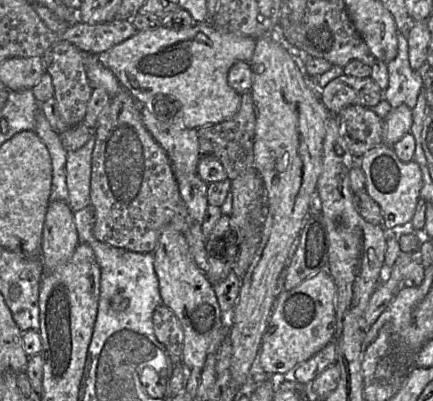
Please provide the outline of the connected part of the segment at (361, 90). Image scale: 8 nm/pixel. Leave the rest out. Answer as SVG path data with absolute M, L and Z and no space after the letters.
M342 74L319 90L319 97L330 113L337 115L350 105L376 106L383 99L383 90L371 76L357 78Z

